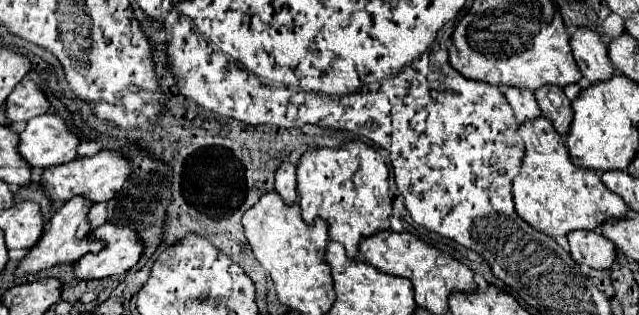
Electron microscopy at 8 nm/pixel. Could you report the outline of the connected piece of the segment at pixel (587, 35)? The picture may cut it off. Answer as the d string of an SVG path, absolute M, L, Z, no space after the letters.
M576 28L570 38L570 46L574 52L574 60L588 84L604 82L614 76L614 66L608 58L608 48L600 40L598 32L590 28Z

